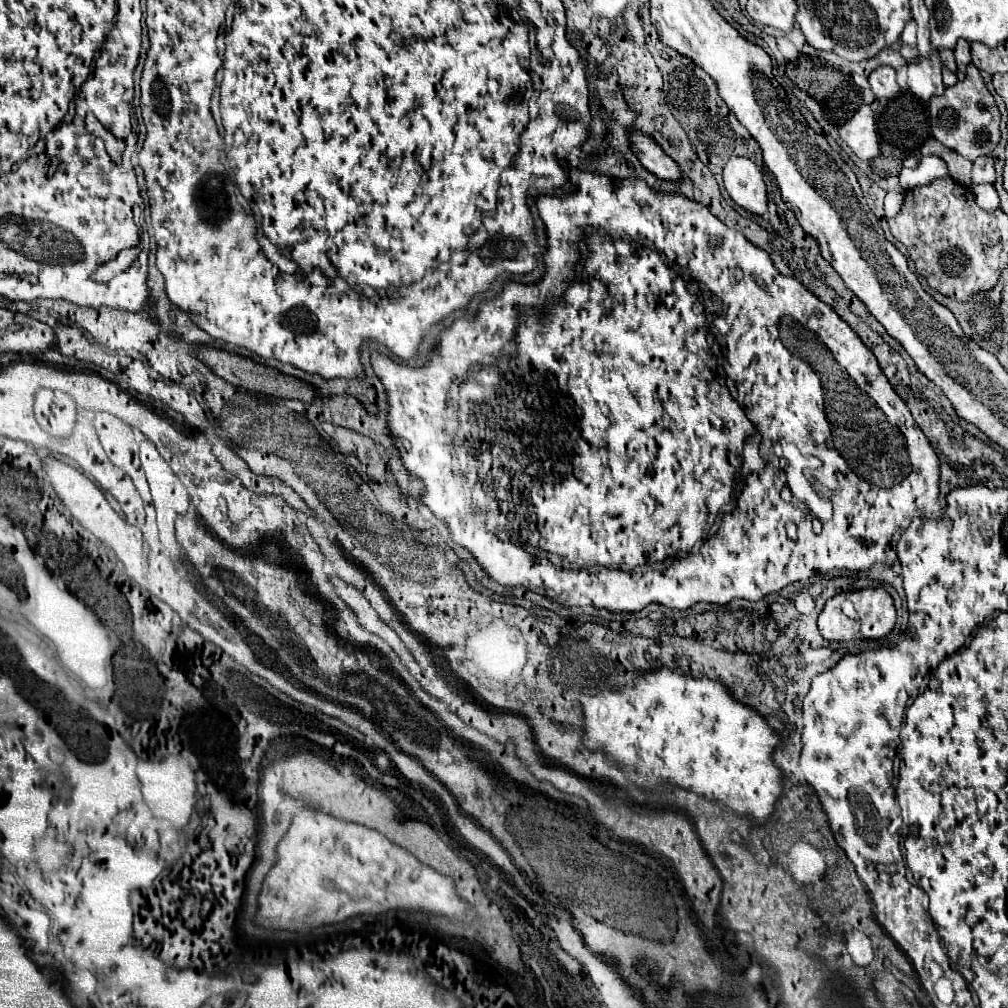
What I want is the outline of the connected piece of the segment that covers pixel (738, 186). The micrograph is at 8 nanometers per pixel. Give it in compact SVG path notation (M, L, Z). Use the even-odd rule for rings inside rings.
M729 158L723 170L723 182L733 198L743 210L753 214L767 212L767 188L759 166L749 158Z

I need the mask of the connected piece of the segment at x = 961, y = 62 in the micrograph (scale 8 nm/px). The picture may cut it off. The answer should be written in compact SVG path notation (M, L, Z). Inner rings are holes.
M959 40L959 42L957 42L957 48L955 48L955 60L957 60L959 70L965 72L967 64L971 62L971 48L969 48L969 42L967 42L967 40Z

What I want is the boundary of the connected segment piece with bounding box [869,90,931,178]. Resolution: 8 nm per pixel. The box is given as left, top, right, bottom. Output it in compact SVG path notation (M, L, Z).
M903 90L897 98L889 100L889 104L883 110L883 114L879 116L877 128L879 128L879 138L881 138L881 156L873 158L869 162L869 166L871 166L871 170L875 174L879 174L883 178L899 176L899 172L903 168L903 160L907 156L911 156L911 154L917 154L921 144L931 136L927 106L925 106L923 100L913 96L909 90Z

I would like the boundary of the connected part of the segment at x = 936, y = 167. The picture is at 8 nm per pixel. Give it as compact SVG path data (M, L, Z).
M933 154L919 156L919 164L915 168L903 168L903 172L899 176L903 190L915 188L915 186L925 186L939 178L949 178L949 168L943 158L933 156Z

